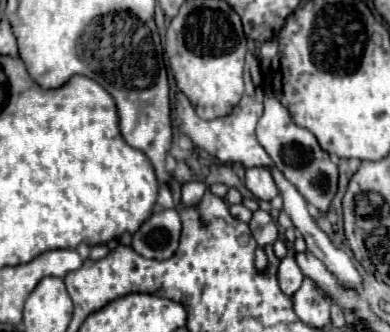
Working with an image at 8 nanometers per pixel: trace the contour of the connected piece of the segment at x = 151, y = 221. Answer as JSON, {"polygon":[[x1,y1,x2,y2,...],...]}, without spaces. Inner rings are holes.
{"polygon":[[172,210,152,212,150,218,132,236,132,248,144,258,166,260,174,256,180,240,180,216]]}

